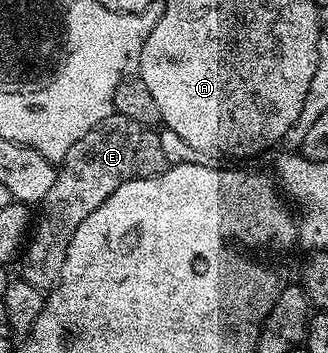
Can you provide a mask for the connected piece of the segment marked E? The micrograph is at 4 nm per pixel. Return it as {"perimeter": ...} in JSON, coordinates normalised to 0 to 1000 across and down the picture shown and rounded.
{"perimeter":[[[345,317],[290,354],[262,385],[229,399],[229,408],[216,411],[216,422],[204,422],[204,433],[180,453],[168,524],[155,524],[143,558],[131,558],[110,589],[107,629],[98,635],[82,697],[58,722],[61,788],[79,790],[95,807],[128,819],[159,819],[171,807],[174,788],[192,773],[204,694],[216,694],[216,671],[229,671],[229,649],[241,649],[244,632],[259,618],[277,615],[277,603],[290,603],[290,592],[302,592],[302,581],[314,581],[314,569],[326,569],[326,558],[338,558],[338,547],[351,547],[351,535],[363,535],[363,524],[375,524],[393,507],[421,504],[409,476],[409,442],[418,433],[415,416],[433,377],[433,351]]]}

